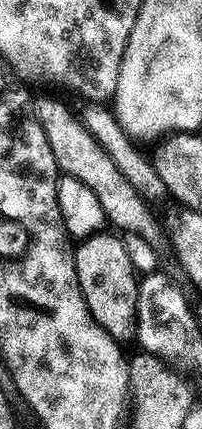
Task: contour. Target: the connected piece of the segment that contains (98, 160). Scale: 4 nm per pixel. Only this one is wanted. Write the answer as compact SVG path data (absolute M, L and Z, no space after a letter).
M37 96L33 100L32 110L36 112L42 131L46 131L46 140L50 142L50 151L54 151L56 166L60 168L61 174L81 180L86 187L90 187L90 190L94 191L95 198L102 205L105 218L111 223L113 221L117 225L115 228L121 234L137 233L147 241L159 242L160 233L162 237L161 225L159 227L152 218L151 211L143 205L145 202L140 193L128 182L126 175L118 171L114 159L110 159L110 155L102 151L94 135L86 131L83 121L78 119L77 114L71 113L62 102L55 101L52 97Z

